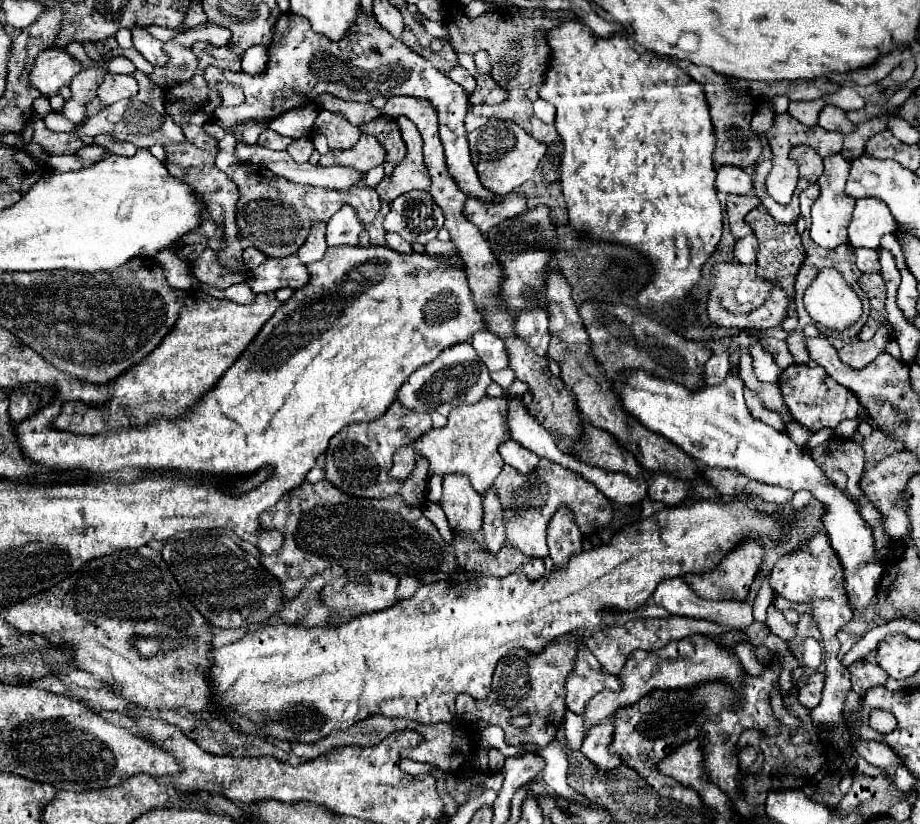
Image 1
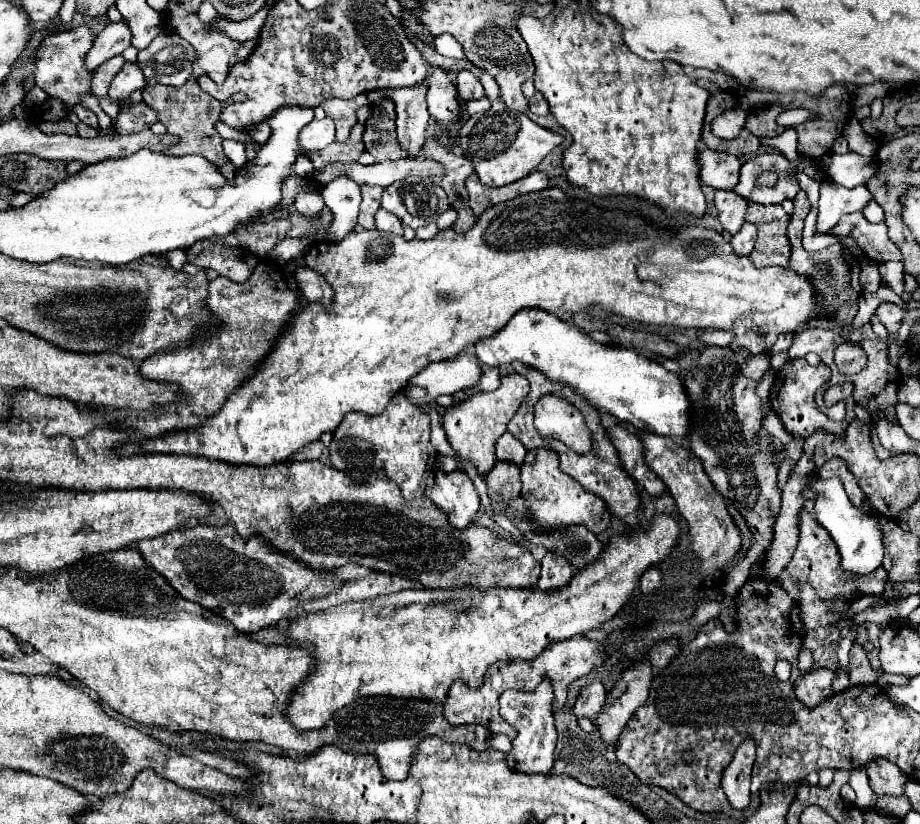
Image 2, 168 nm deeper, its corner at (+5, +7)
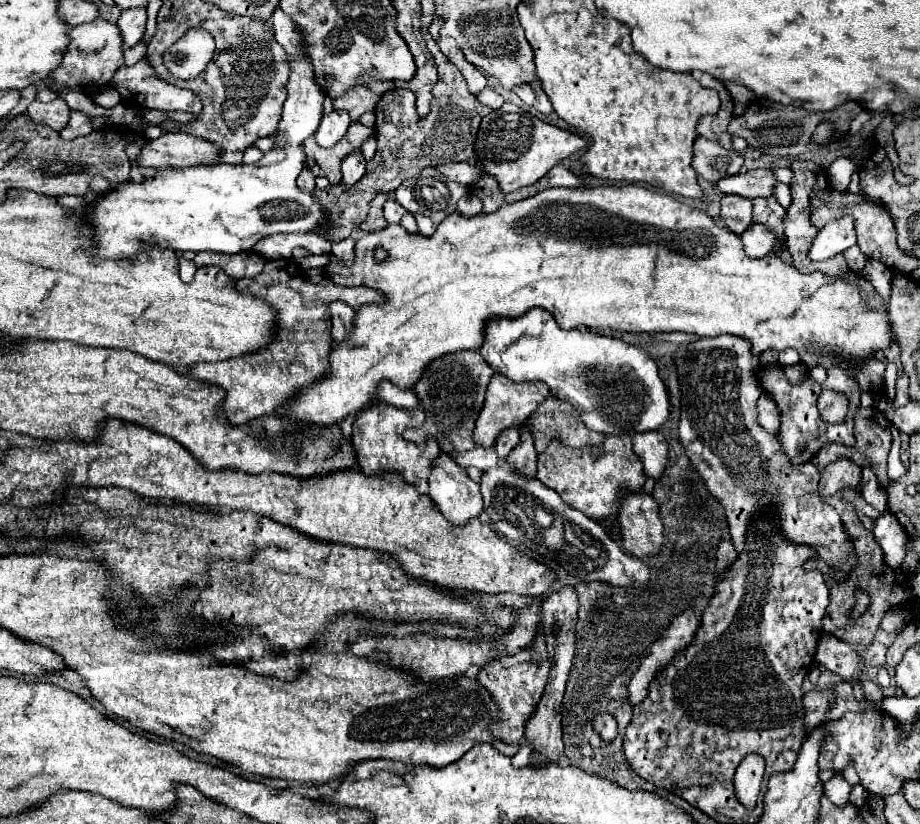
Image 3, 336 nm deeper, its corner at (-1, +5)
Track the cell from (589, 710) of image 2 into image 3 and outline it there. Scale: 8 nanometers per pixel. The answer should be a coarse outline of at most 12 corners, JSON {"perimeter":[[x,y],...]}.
{"perimeter":[[610,713],[596,715],[594,731],[606,743],[618,735]]}

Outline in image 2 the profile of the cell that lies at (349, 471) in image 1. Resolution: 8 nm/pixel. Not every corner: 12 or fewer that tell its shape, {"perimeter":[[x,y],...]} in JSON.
{"perimeter":[[402,393],[348,413],[328,449],[356,483],[384,471],[406,501],[436,463],[430,417]]}

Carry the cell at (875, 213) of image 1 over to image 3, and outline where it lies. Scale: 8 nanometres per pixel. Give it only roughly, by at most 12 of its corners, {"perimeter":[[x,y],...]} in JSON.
{"perimeter":[[850,215],[830,221],[814,239],[810,259],[822,261],[856,245]]}

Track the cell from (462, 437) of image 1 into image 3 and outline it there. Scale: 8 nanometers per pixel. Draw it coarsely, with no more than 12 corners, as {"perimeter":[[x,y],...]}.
{"perimeter":[[494,375],[474,429],[480,447],[520,427],[548,397],[542,383]]}

